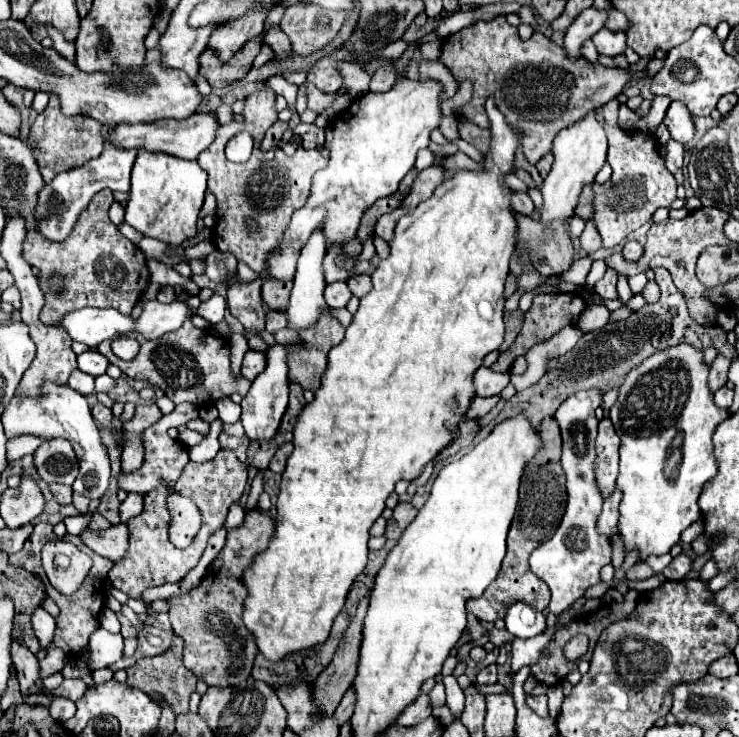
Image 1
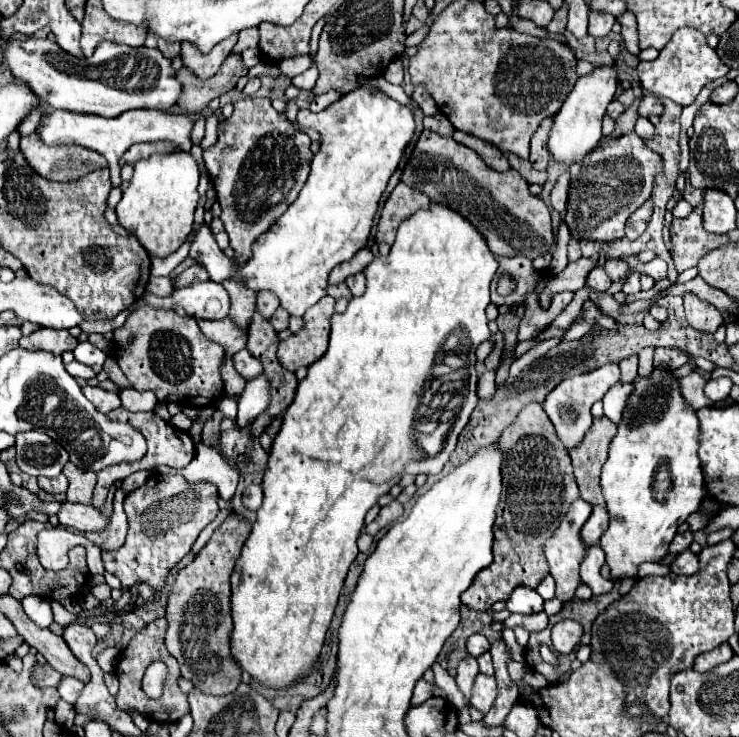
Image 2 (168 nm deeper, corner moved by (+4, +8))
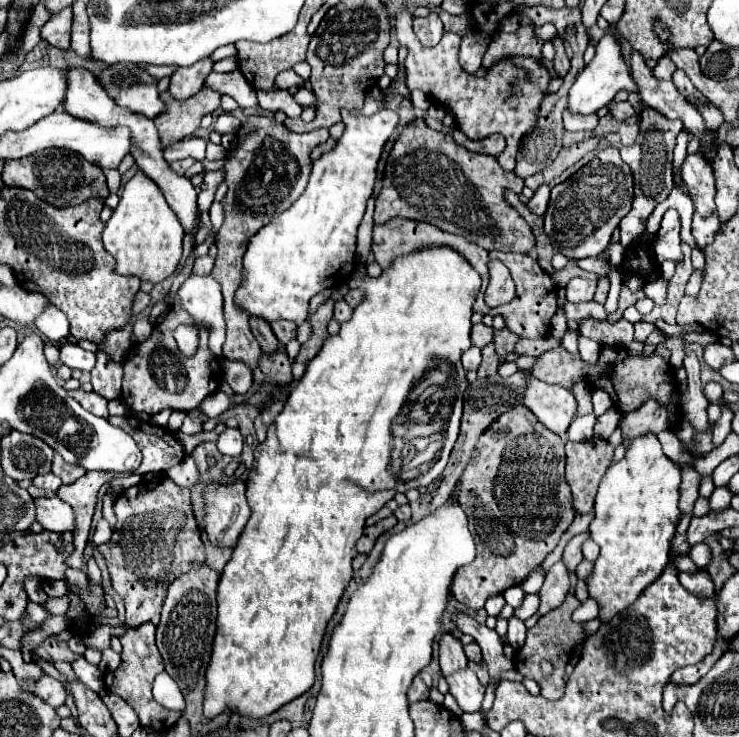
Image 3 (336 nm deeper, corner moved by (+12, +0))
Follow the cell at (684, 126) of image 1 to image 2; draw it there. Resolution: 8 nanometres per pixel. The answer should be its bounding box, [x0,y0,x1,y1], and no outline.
[638,95,662,117]

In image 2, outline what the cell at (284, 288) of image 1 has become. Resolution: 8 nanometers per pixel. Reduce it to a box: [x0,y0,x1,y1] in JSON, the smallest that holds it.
[258,291,280,319]

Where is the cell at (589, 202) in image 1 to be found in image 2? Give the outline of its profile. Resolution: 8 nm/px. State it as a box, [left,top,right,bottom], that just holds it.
[550,173,570,217]

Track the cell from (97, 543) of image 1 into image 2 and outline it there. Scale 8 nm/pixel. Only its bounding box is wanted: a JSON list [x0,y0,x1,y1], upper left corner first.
[58,501,108,531]

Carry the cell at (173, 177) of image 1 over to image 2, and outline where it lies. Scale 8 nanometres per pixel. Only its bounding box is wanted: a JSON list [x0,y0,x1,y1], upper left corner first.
[116,153,198,257]

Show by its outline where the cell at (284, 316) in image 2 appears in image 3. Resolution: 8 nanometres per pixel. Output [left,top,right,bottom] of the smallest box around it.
[270,319,296,345]

